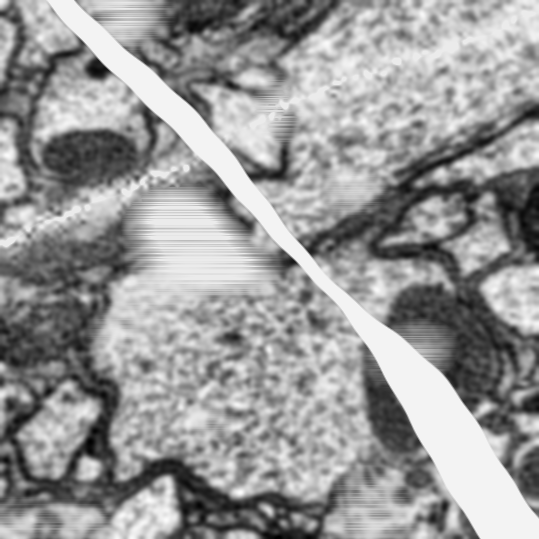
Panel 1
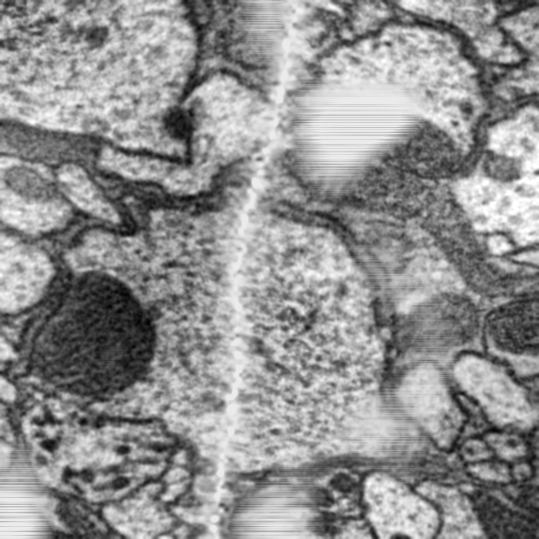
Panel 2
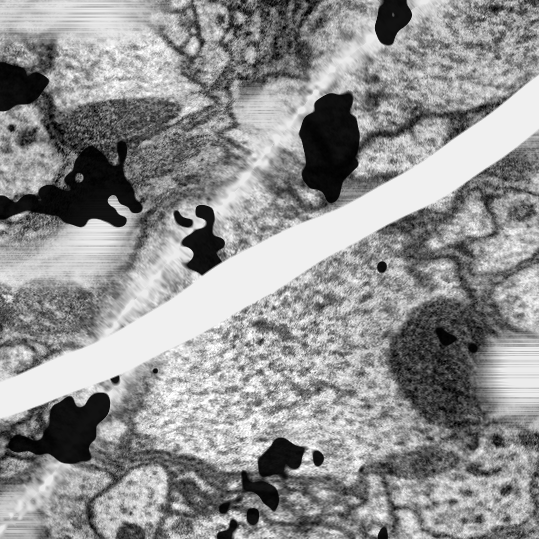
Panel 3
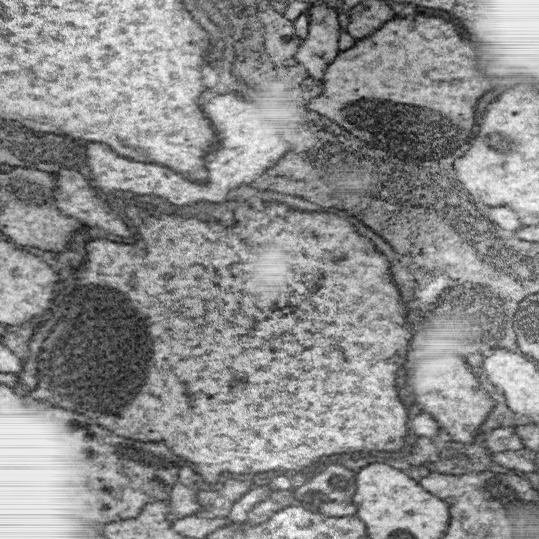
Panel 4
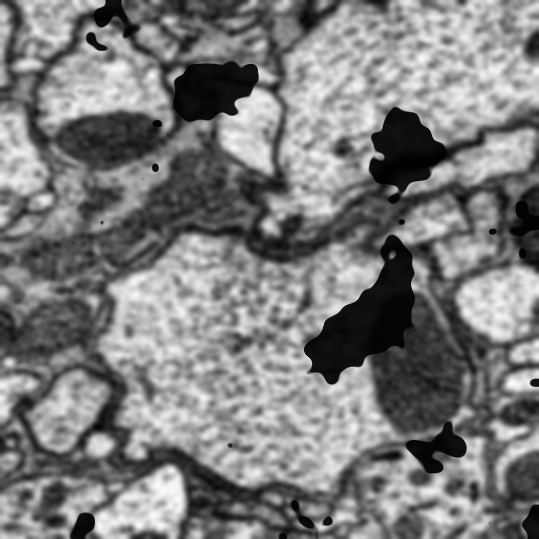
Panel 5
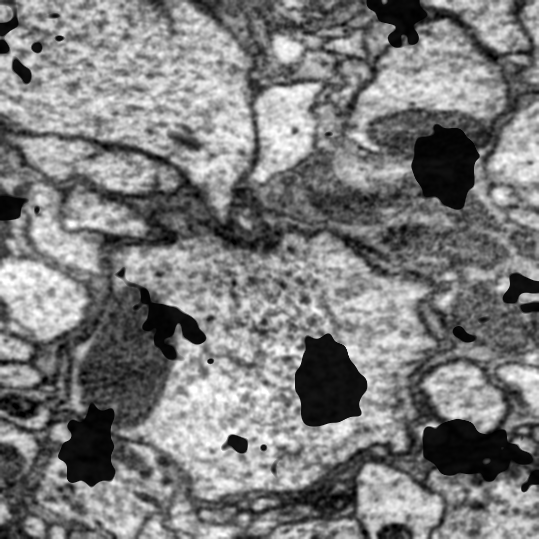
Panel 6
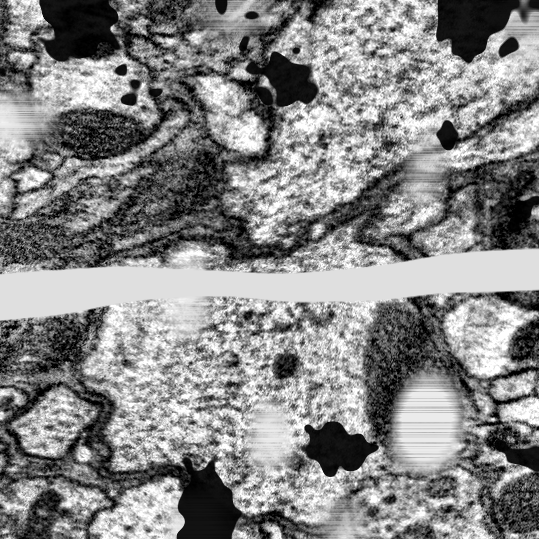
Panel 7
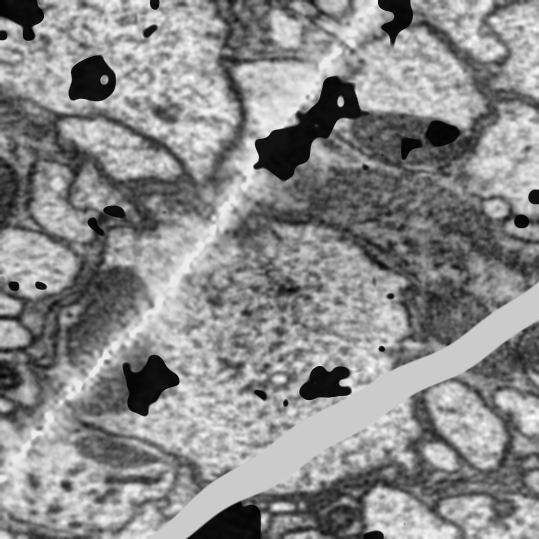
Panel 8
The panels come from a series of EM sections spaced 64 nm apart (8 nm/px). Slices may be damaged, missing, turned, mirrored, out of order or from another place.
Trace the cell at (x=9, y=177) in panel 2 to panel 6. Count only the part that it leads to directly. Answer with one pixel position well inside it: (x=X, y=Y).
(x=40, y=201)

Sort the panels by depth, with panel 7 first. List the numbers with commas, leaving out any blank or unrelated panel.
7, 1, 5, 6, 8, 3, 4, 2

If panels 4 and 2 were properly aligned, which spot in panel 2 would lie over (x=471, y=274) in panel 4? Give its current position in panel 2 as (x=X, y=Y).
(x=454, y=290)

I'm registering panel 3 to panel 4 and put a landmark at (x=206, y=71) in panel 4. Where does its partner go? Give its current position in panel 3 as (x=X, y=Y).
(x=316, y=53)

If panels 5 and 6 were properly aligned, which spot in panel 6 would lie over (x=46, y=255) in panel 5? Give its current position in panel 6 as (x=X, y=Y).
(x=500, y=248)

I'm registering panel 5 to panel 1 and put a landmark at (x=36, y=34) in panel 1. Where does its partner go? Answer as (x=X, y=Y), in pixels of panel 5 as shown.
(x=29, y=25)

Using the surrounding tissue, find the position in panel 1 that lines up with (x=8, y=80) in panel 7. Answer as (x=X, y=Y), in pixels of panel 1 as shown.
(x=13, y=101)

